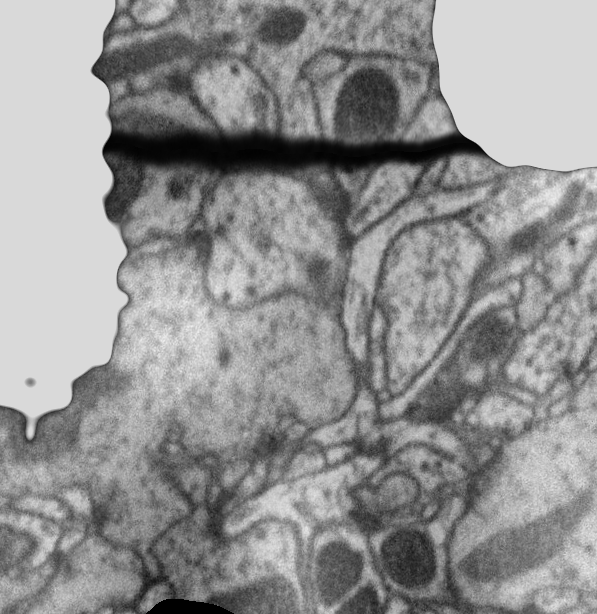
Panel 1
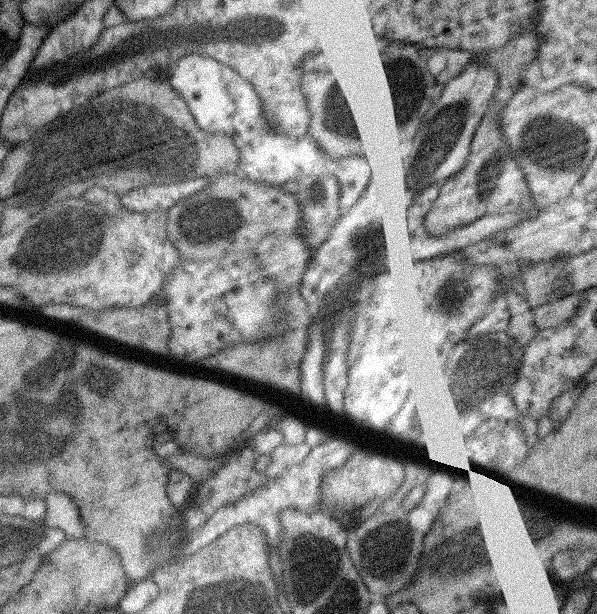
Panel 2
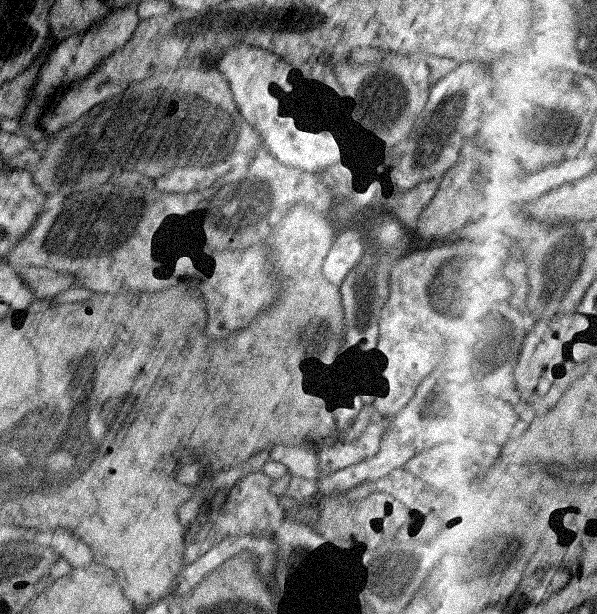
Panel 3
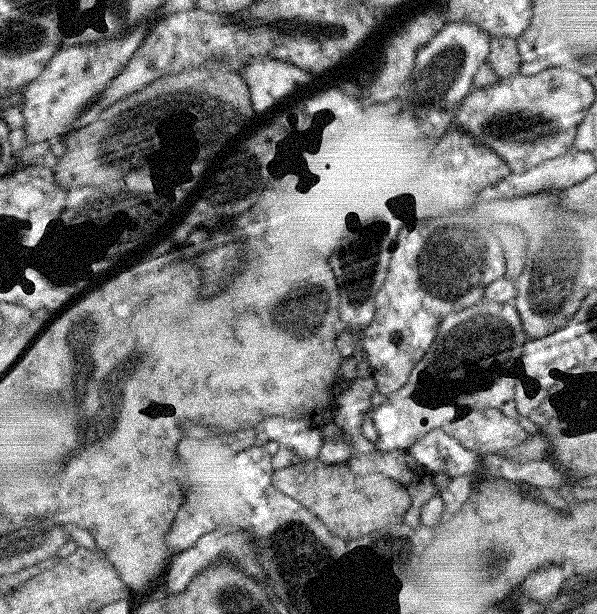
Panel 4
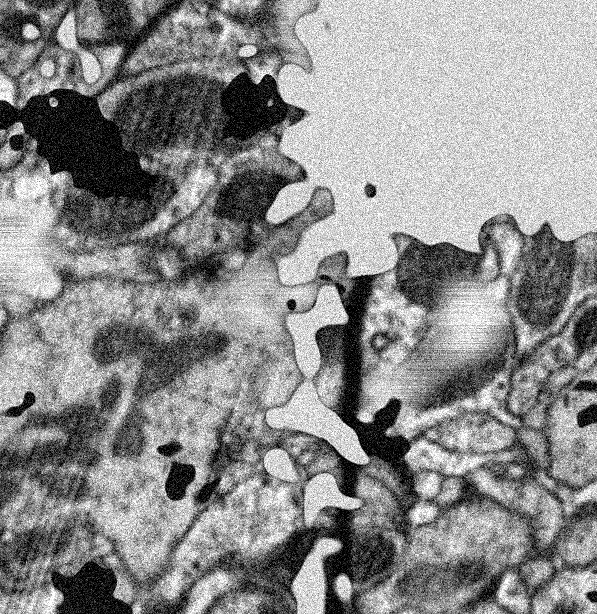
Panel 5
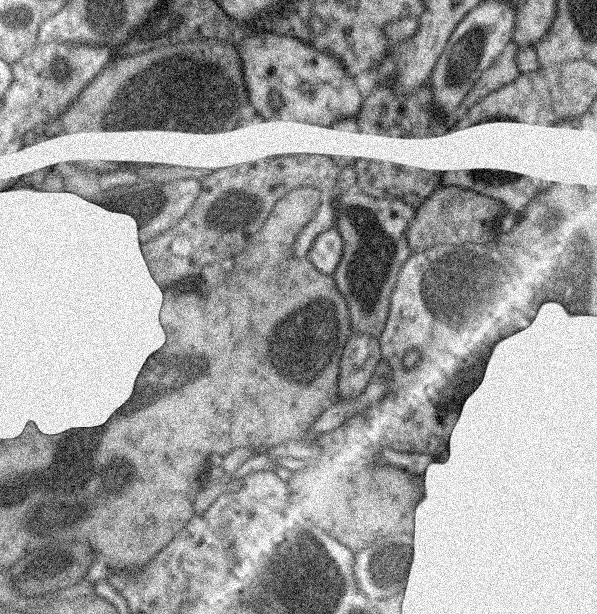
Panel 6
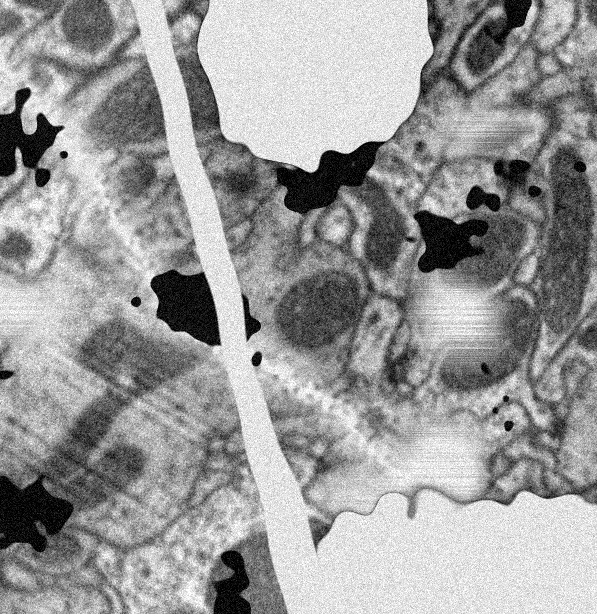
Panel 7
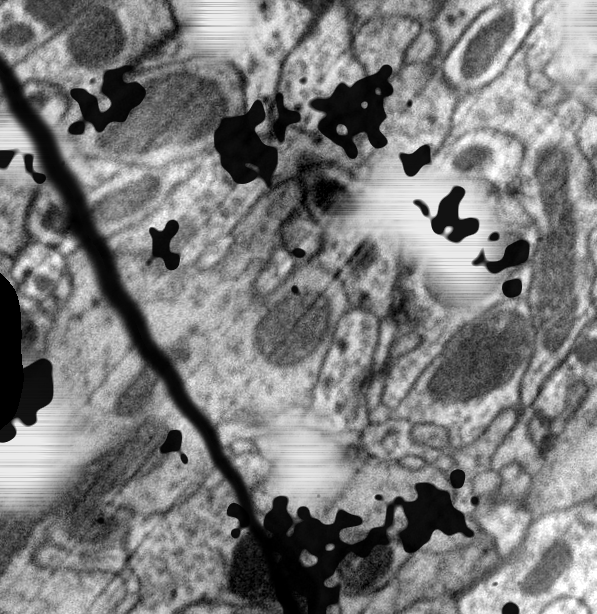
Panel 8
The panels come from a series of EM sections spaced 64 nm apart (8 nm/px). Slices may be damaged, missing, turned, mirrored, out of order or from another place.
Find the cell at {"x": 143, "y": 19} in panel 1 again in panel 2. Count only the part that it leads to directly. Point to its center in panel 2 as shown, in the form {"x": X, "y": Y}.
{"x": 136, "y": 5}

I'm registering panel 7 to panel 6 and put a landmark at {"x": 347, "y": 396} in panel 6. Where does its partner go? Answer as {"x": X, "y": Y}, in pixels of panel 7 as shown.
{"x": 362, "y": 360}

